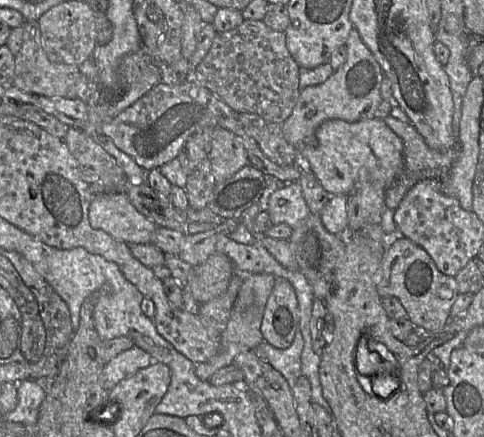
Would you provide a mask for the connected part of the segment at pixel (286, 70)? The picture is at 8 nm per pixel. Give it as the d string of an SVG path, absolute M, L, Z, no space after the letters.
M244 20L230 31L217 33L207 55L193 70L192 80L207 88L232 110L253 113L280 125L291 115L301 91L299 66L287 49L285 34L274 31L257 20Z

